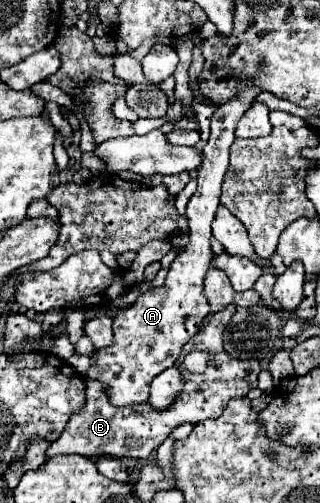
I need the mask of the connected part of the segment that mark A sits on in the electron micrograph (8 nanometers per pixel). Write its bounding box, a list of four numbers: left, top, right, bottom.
[85,86,261,408]

